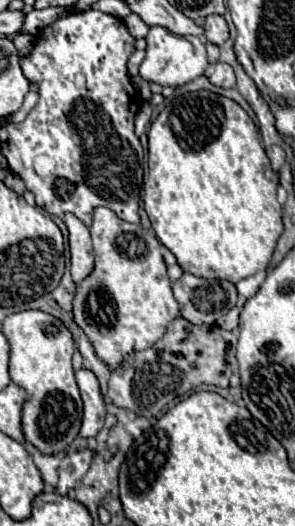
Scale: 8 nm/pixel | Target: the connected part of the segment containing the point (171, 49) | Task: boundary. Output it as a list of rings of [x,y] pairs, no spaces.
[[[150,27],[146,35],[146,57],[138,67],[142,79],[146,79],[148,83],[158,83],[162,87],[164,85],[178,87],[200,77],[206,71],[206,67],[208,67],[206,47],[200,41],[200,37],[180,37],[170,33],[166,27]]]

